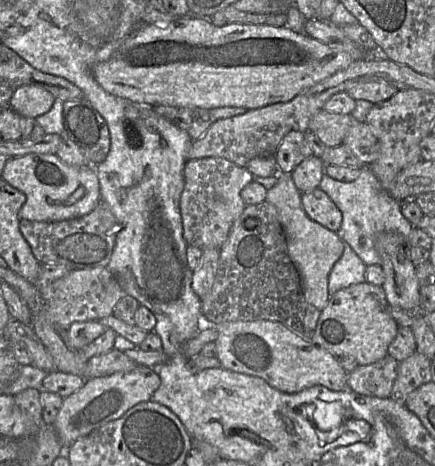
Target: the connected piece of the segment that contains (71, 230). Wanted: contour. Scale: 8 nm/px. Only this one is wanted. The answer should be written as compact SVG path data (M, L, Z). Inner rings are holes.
M100 200L88 214L58 222L38 222L21 219L19 229L40 264L62 264L71 270L106 267L110 261L118 221L108 204Z

